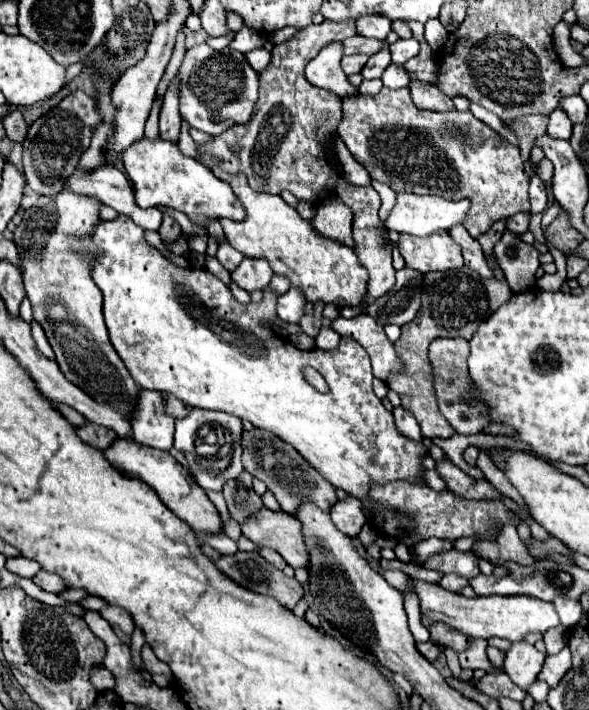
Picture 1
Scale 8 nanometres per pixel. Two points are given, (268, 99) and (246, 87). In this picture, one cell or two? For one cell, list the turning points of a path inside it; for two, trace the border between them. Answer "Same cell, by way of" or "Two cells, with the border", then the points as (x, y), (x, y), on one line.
Two cells, with the border (211, 138), (220, 136), (223, 132), (229, 131), (229, 128), (236, 127), (236, 125), (249, 123), (258, 100), (260, 73)

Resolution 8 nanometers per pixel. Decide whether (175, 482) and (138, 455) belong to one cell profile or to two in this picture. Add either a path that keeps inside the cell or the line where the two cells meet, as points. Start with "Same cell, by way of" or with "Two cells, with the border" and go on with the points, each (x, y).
Same cell, by way of (157, 469)

